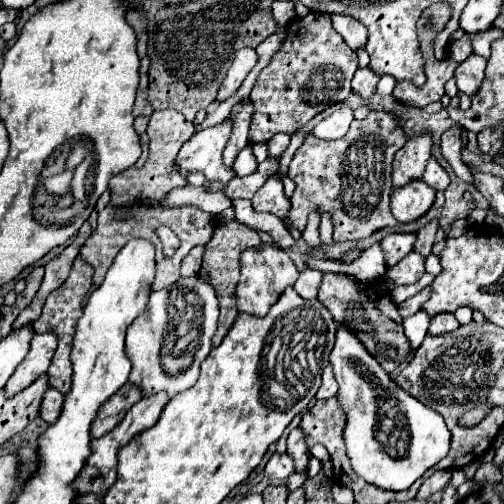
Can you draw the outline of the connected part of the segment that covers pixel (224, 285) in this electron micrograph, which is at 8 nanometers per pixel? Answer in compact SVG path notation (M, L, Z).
M228 221L216 227L212 239L206 243L206 251L204 251L204 259L202 259L202 267L200 273L206 277L206 281L216 289L218 301L220 301L220 319L218 319L218 331L212 337L212 345L220 345L220 341L224 339L224 335L228 333L228 329L232 327L236 315L238 315L238 307L236 307L236 297L234 297L234 289L236 289L236 281L240 277L240 265L238 265L238 257L244 249L248 249L250 245L260 245L260 237L252 227L246 227L244 223L238 221Z

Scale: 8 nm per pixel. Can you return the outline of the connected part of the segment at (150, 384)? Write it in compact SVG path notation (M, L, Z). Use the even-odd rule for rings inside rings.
M162 289L162 291L154 291L150 295L150 303L148 303L148 313L140 315L130 327L128 327L128 335L126 335L126 355L128 359L132 361L132 373L128 377L128 381L132 385L136 385L144 397L150 397L154 393L160 393L160 391L166 391L168 397L174 397L176 393L192 387L196 381L198 381L198 371L200 371L200 365L194 365L194 367L188 367L186 371L182 371L180 375L172 377L164 371L162 367L162 361L160 361L160 349L162 349L162 339L166 337L168 333L168 289Z

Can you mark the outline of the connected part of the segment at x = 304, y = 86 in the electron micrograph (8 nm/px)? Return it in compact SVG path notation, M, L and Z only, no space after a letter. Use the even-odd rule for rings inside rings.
M310 13L296 17L290 23L288 39L282 49L272 57L270 65L262 69L250 93L254 115L250 123L250 143L272 139L276 133L294 133L306 125L316 113L332 103L344 101L352 91L350 81L358 69L356 53L334 31L326 13Z

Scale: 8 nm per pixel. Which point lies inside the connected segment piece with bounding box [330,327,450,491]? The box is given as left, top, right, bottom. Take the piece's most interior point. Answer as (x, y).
(370, 398)

